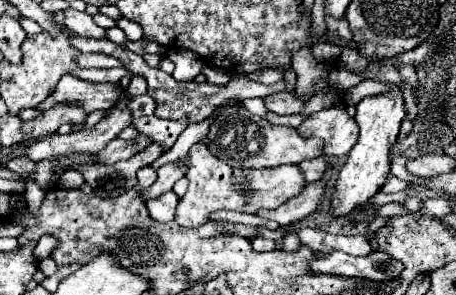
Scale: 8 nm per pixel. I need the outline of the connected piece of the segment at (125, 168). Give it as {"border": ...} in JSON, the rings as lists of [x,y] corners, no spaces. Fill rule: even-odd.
{"border":[[[151,143],[141,153],[135,153],[125,161],[117,161],[115,165],[73,165],[71,169],[79,171],[85,177],[85,183],[89,183],[99,197],[119,197],[137,185],[135,173],[141,167],[151,165],[161,153],[161,145]]]}

